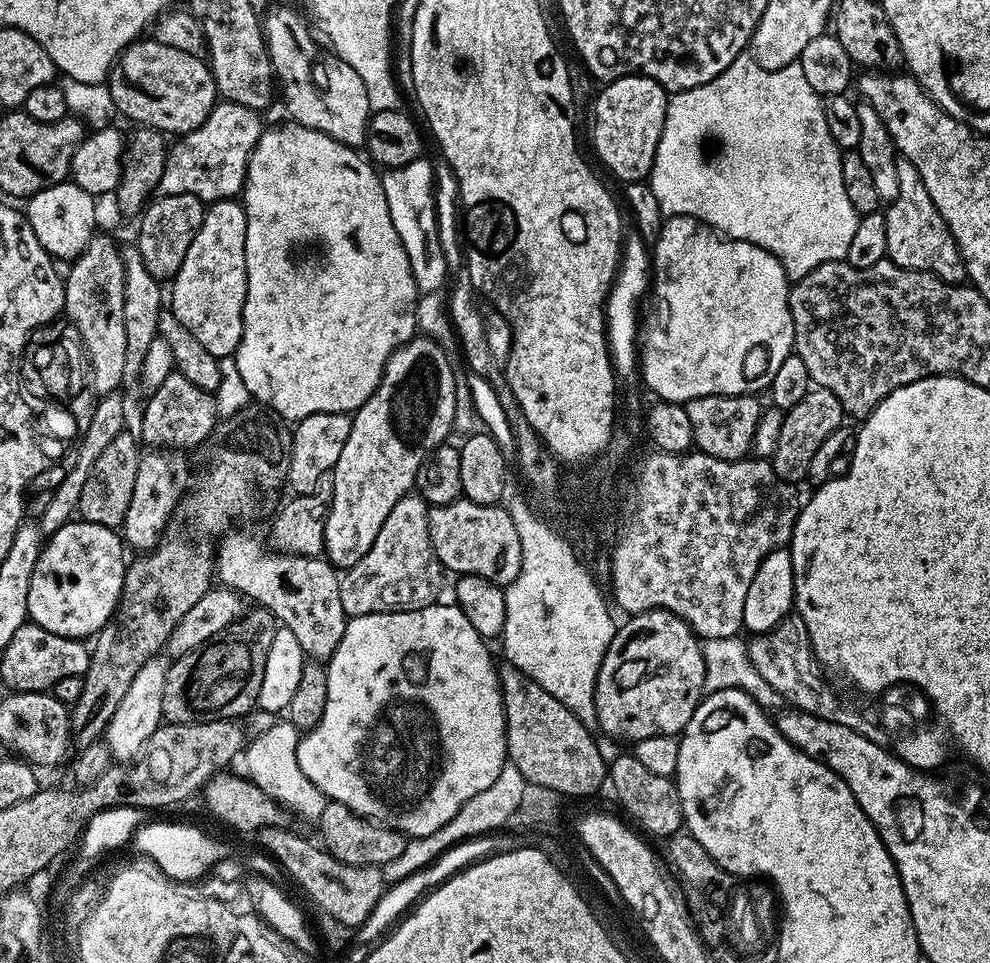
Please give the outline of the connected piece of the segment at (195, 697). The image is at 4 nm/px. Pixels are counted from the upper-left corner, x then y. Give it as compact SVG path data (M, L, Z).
M256 606L245 611L238 622L226 626L226 630L214 634L202 646L190 650L190 654L173 659L164 675L166 686L162 694L164 720L169 724L205 724L211 720L236 720L247 717L257 707L258 690L262 690L262 670L266 670L266 650L274 642L278 621L267 608Z

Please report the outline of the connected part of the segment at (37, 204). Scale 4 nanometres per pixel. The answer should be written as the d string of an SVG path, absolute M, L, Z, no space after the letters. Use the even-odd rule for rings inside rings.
M65 182L44 188L41 192L35 192L33 196L27 197L26 204L28 204L26 215L38 242L42 242L44 249L57 261L75 260L77 256L84 253L86 246L97 231L97 197L91 196L77 184Z

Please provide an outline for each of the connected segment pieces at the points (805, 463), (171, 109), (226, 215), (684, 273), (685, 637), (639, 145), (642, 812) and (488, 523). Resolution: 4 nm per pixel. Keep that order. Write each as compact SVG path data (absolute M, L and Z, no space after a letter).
M813 387L806 394L806 398L798 402L798 406L787 409L782 430L779 431L777 449L770 457L771 466L778 474L778 478L794 485L799 485L800 480L807 481L810 462L814 462L818 446L822 446L822 442L826 442L826 438L830 438L834 430L842 427L844 420L846 420L844 407L838 402L838 398L825 388Z
M151 38L137 39L125 48L106 83L121 117L165 134L198 130L218 103L212 70L201 57L186 54L186 50L174 50L174 46L162 46L162 42Z
M239 199L214 200L204 209L202 226L182 258L182 266L171 281L170 311L198 338L210 354L223 358L235 353L242 342L244 303L246 302L246 214Z
M669 216L660 227L660 237L654 241L654 251L651 253L652 275L654 277L654 296L656 292L656 320L657 324L653 326L652 333L647 333L646 343L643 345L640 354L640 375L642 384L647 387L661 401L669 404L687 405L689 400L694 398L706 398L707 396L742 396L749 391L748 376L744 371L748 368L748 355L755 348L761 348L764 351L764 376L756 380L760 388L767 389L770 381L774 378L774 373L778 371L778 366L786 362L788 356L794 352L794 322L790 314L788 305L788 290L790 281L784 272L782 262L774 258L762 246L754 246L745 240L729 240L720 235L716 229L708 224L703 224L701 220L696 220L692 216Z
M664 608L638 612L629 615L625 620L628 621L617 627L605 657L602 658L601 669L598 670L594 690L595 723L606 735L613 736L616 740L635 742L655 736L679 737L706 695L704 690L706 662L703 660L703 643L686 621Z
M623 76L605 83L592 108L592 144L600 160L623 182L640 182L652 171L658 138L666 122L669 93L645 76Z
M635 754L620 756L616 761L611 761L610 788L611 784L616 791L617 802L628 811L627 819L641 833L649 832L652 836L671 838L685 827L682 802L675 779L662 774L653 774L646 766L642 766L642 762L638 762Z
M463 498L446 506L432 506L428 510L428 529L432 548L449 573L481 576L501 586L512 584L518 578L522 542L518 542L518 526L514 526L514 518L507 507L479 504Z

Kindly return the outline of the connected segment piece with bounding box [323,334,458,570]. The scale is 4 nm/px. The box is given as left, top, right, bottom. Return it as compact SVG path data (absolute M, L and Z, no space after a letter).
M417 334L402 347L394 349L384 367L380 385L352 416L350 438L346 438L346 446L342 446L342 454L330 473L332 501L328 504L328 517L324 519L323 555L337 570L353 568L366 558L366 550L374 546L374 538L378 538L386 514L415 489L420 467L439 444L451 437L448 435L453 435L458 373L452 369L452 360L444 353L444 348L441 341Z

